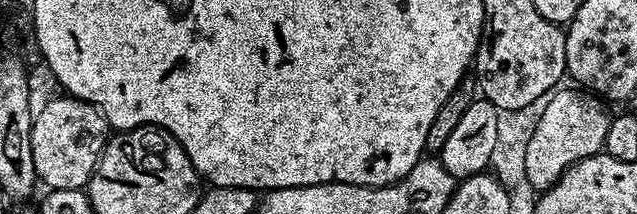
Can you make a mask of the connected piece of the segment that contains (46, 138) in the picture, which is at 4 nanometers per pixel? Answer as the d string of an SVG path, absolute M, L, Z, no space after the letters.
M60 95L38 108L32 125L32 155L38 180L49 189L84 188L93 175L109 135L102 110L77 97Z

